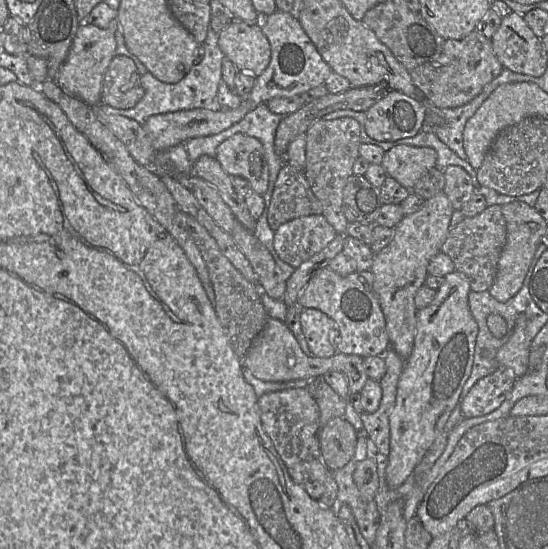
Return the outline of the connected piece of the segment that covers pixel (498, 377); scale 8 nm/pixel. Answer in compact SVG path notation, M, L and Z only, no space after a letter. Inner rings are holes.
M503 367L479 379L462 403L463 418L484 416L496 410L512 390L516 379L510 369Z

